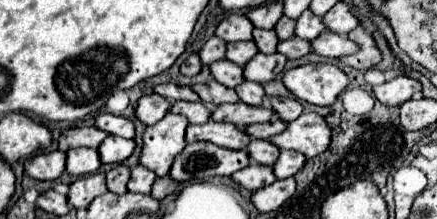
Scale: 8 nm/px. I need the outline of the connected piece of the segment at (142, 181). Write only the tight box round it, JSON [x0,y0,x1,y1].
[127,164,155,192]

